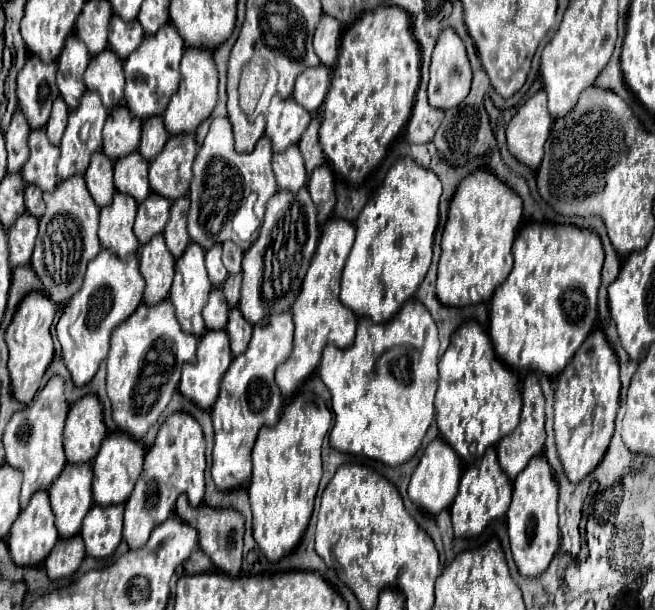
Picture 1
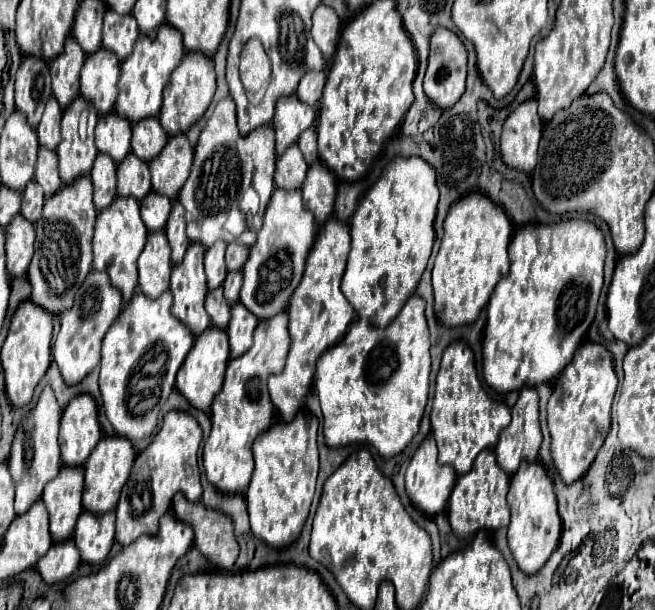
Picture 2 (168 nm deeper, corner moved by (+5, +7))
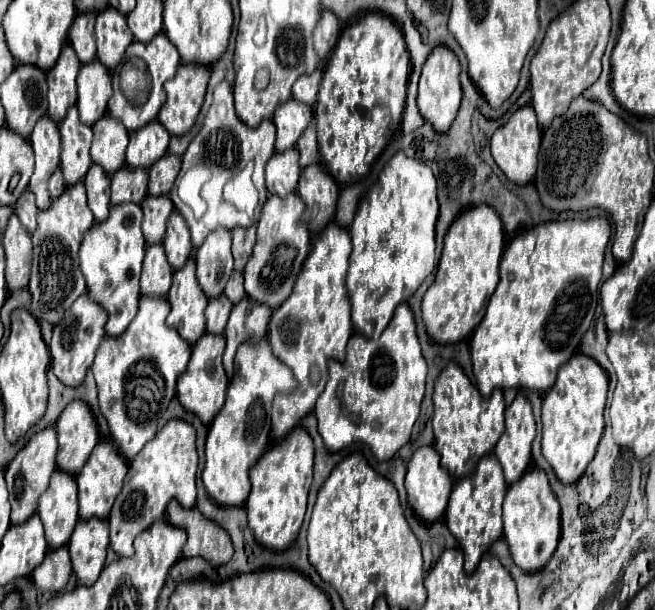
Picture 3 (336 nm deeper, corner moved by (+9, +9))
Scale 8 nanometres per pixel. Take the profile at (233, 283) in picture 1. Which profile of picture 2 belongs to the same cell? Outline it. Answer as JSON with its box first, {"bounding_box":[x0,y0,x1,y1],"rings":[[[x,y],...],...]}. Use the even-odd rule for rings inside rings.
{"bounding_box":[224,271,242,305],"rings":[[[240,271],[228,273],[228,277],[226,277],[226,281],[224,281],[224,295],[226,295],[226,299],[230,301],[230,305],[238,303],[240,287],[242,287],[242,273],[240,273]]]}

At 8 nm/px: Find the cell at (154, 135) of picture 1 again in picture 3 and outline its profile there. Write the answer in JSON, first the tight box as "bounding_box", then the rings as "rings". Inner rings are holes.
{"bounding_box":[126,119,170,169],"rings":[[[156,119],[136,131],[130,131],[126,165],[150,169],[162,155],[166,155],[168,139],[170,133]]]}

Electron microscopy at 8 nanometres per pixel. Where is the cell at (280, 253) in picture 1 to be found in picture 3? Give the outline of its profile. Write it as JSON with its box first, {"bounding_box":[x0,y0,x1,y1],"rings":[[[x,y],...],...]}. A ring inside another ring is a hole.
{"bounding_box":[244,193,310,309],"rings":[[[288,193],[286,197],[270,195],[262,207],[262,217],[258,223],[258,237],[254,243],[254,251],[244,267],[246,277],[246,295],[270,309],[280,307],[294,287],[294,281],[302,269],[302,263],[310,251],[310,231],[302,221],[304,203],[296,193]]]}

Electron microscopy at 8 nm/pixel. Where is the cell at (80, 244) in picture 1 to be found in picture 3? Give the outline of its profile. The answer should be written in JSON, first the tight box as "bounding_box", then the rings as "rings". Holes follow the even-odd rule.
{"bounding_box":[28,181,94,323],"rings":[[[82,181],[66,187],[60,197],[52,199],[48,209],[38,213],[38,227],[32,233],[34,259],[28,285],[32,293],[30,311],[36,319],[58,323],[64,317],[64,311],[86,291],[86,281],[80,269],[80,243],[90,225],[94,225],[94,215],[88,209],[86,187]]]}

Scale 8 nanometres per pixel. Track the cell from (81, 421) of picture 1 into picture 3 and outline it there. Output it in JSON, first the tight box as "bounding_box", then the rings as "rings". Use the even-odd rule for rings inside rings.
{"bounding_box":[56,401,98,475],"rings":[[[72,401],[56,423],[58,455],[56,465],[76,475],[98,443],[98,427],[84,401]]]}

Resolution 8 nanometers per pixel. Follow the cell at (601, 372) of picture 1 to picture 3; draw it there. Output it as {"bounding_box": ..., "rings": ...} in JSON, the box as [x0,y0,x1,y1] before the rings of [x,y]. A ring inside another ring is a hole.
{"bounding_box":[542,355,608,485],"rings":[[[572,355],[558,371],[558,379],[542,401],[542,455],[552,465],[556,477],[570,485],[580,479],[594,457],[604,431],[604,405],[608,391],[606,371],[588,355]]]}

